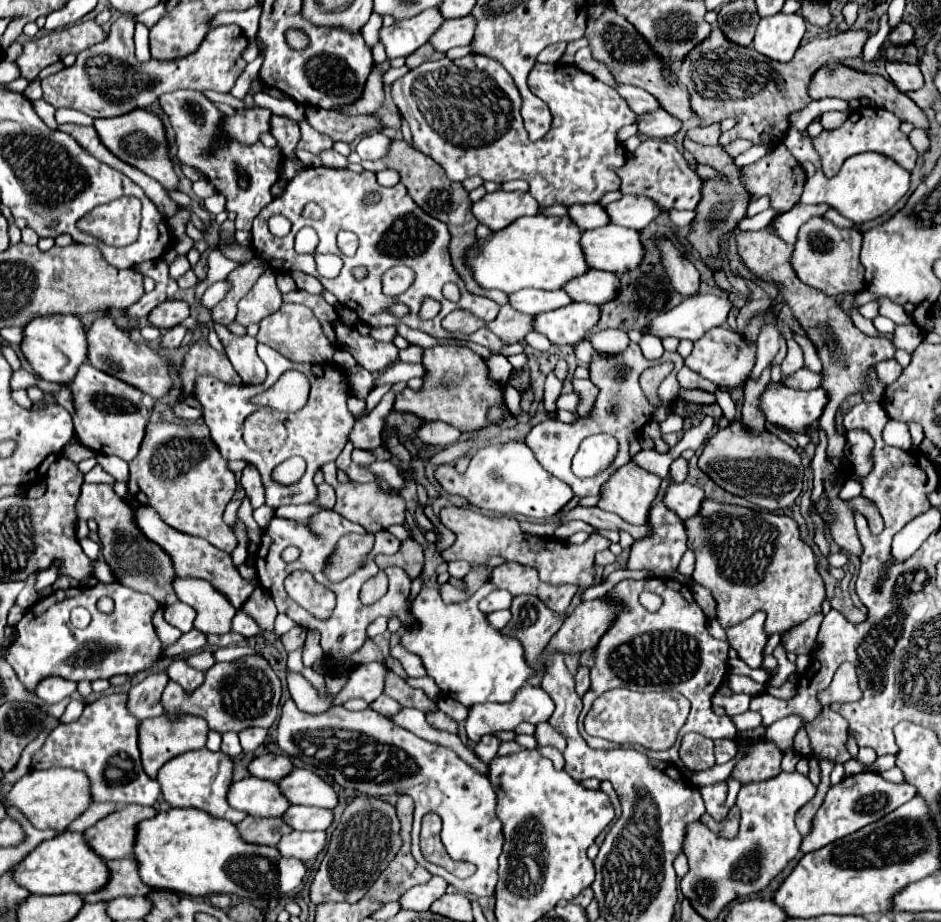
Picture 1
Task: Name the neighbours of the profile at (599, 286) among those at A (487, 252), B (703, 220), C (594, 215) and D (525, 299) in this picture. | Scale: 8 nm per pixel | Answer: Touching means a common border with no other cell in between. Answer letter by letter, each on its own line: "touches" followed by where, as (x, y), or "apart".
A: touches (576, 278)
B: apart
C: apart
D: touches (568, 294)

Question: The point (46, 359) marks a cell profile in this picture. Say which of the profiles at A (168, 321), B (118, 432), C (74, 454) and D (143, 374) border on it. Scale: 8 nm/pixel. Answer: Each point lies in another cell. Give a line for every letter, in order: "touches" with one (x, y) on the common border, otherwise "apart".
A: apart
B: touches (75, 375)
C: apart
D: touches (87, 345)

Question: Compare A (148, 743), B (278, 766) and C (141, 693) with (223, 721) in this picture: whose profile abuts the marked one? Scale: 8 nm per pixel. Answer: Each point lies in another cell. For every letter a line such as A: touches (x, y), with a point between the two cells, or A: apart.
A: touches (195, 715)
B: apart
C: touches (162, 694)

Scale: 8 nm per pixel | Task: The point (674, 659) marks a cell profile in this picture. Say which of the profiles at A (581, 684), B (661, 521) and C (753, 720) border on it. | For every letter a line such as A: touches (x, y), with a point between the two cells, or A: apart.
A: touches (589, 683)
B: touches (662, 577)
C: touches (734, 724)

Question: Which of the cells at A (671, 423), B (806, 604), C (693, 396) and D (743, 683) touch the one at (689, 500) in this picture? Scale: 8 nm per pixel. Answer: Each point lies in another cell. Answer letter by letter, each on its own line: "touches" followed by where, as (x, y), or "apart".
A: apart
B: touches (699, 511)
C: apart
D: apart

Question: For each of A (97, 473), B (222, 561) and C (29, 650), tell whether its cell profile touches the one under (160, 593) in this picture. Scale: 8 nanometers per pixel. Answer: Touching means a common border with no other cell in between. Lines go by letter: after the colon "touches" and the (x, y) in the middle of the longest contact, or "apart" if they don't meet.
A: touches (97, 482)
B: touches (154, 541)
C: touches (139, 591)

